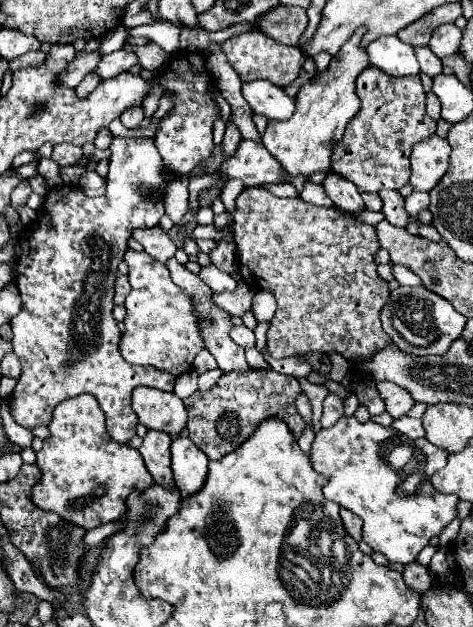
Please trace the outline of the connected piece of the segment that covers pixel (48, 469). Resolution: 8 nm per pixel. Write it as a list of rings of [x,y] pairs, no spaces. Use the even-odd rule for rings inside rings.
[[[85,393],[59,403],[49,431],[51,437],[45,439],[43,449],[37,453],[43,477],[31,491],[31,499],[39,509],[57,513],[73,525],[93,529],[121,519],[127,513],[125,501],[131,491],[145,491],[155,485],[149,471],[145,471],[145,463],[141,463],[141,453],[109,439],[103,411],[93,395]]]

